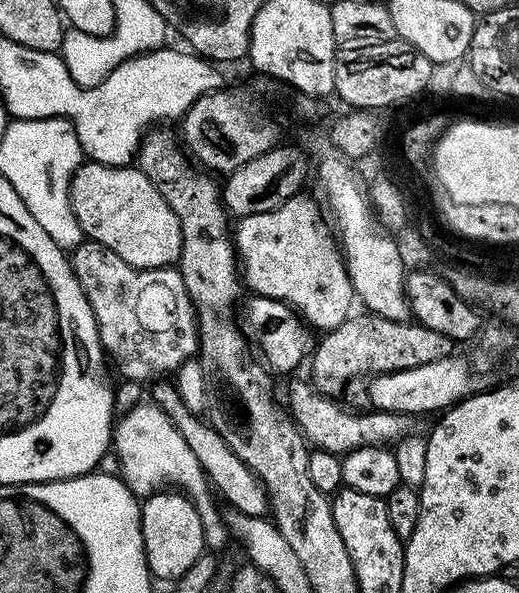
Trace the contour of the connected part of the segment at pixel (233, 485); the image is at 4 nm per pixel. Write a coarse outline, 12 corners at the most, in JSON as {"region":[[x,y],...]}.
{"region":[[174,384],[154,400],[181,431],[200,470],[245,517],[264,516],[267,489]]}

